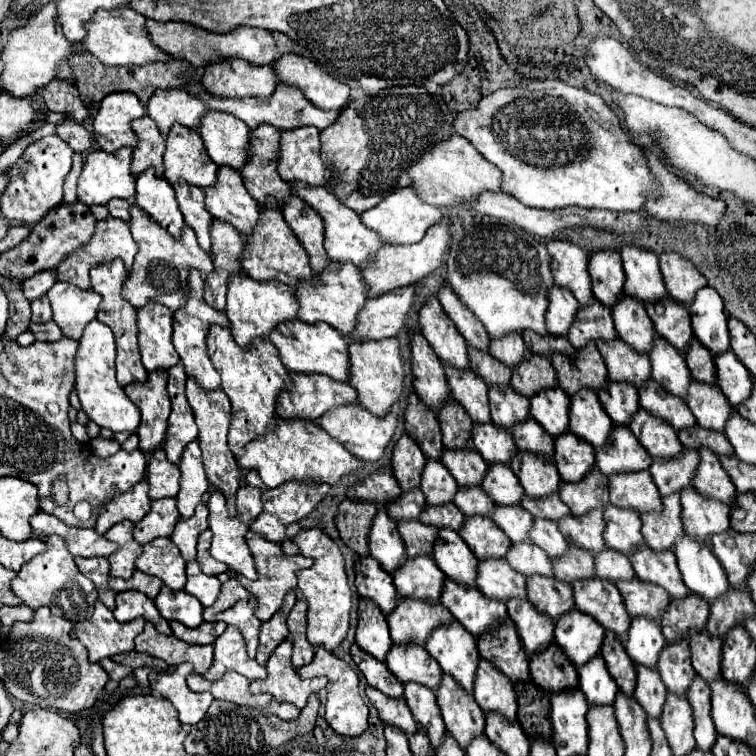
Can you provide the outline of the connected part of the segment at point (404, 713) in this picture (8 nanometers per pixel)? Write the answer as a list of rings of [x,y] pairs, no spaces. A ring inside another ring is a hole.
[[[367,688],[367,698],[373,702],[373,706],[377,708],[381,720],[387,726],[395,726],[399,730],[403,730],[405,734],[413,734],[417,732],[417,722],[413,720],[407,702],[401,700],[393,700],[389,696],[385,696],[383,692],[375,690],[375,688]]]

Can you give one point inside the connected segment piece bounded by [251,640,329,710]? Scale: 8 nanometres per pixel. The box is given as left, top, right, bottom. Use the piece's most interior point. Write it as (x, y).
(282, 681)

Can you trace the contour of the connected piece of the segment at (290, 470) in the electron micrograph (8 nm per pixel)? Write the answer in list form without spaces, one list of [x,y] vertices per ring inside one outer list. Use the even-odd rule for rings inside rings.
[[[277,418],[277,428],[273,434],[261,436],[259,440],[245,446],[245,454],[237,460],[241,468],[257,470],[267,488],[277,488],[285,482],[313,482],[335,486],[345,474],[357,472],[361,460],[347,452],[343,444],[331,438],[323,428],[309,420],[281,420]]]

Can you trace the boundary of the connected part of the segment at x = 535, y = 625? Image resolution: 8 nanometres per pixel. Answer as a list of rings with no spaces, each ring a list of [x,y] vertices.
[[[509,600],[507,614],[517,628],[527,656],[541,652],[555,642],[555,624],[547,616],[541,616],[541,612],[535,612],[535,608],[531,608],[527,600]]]

